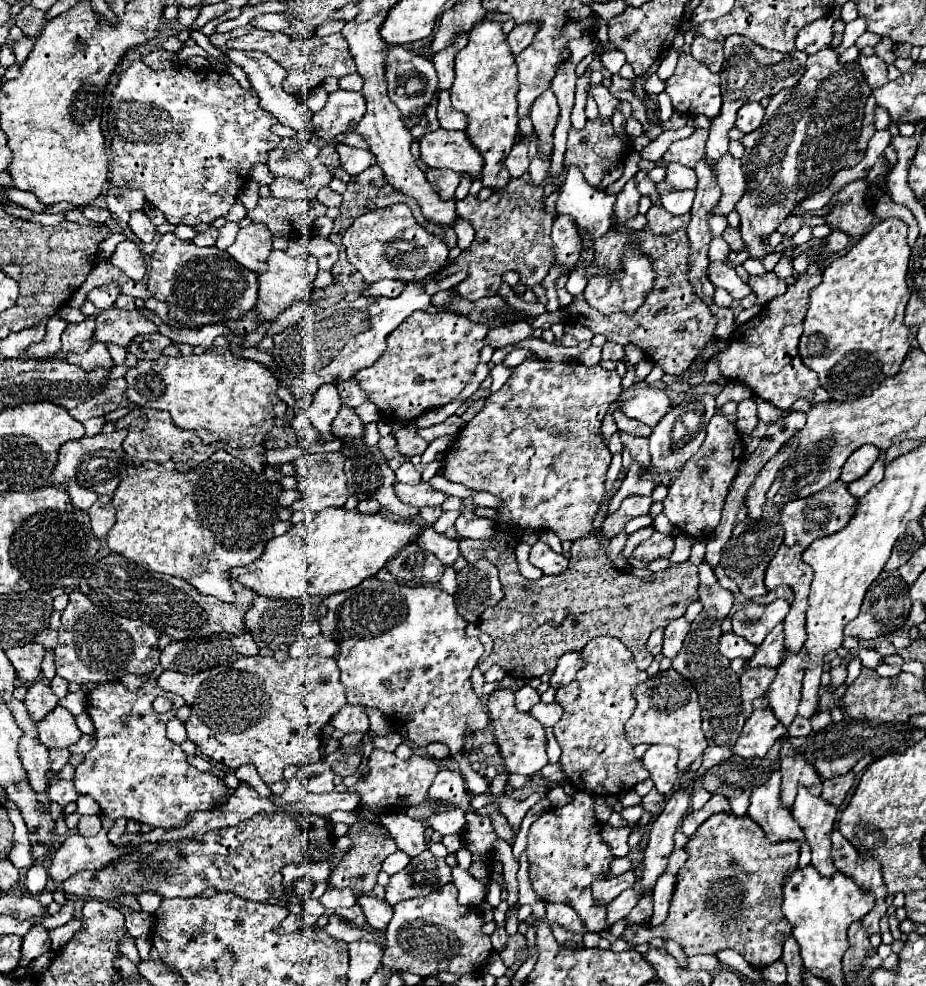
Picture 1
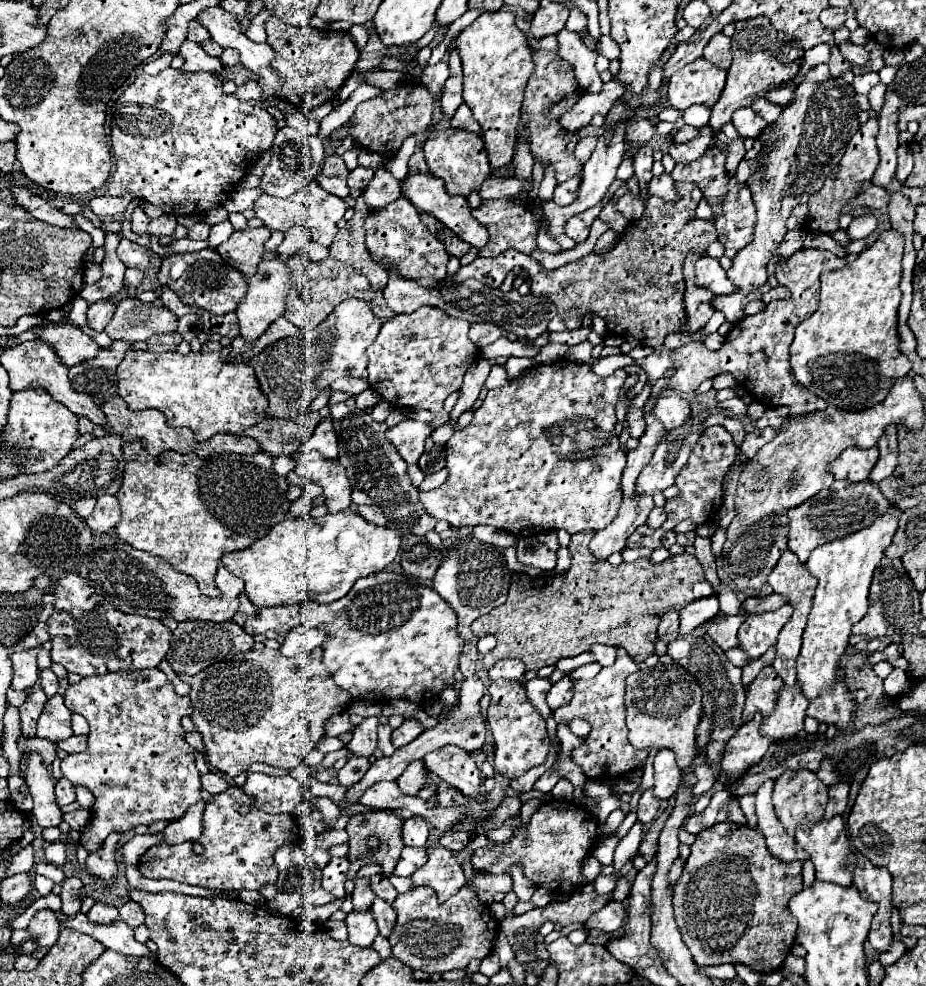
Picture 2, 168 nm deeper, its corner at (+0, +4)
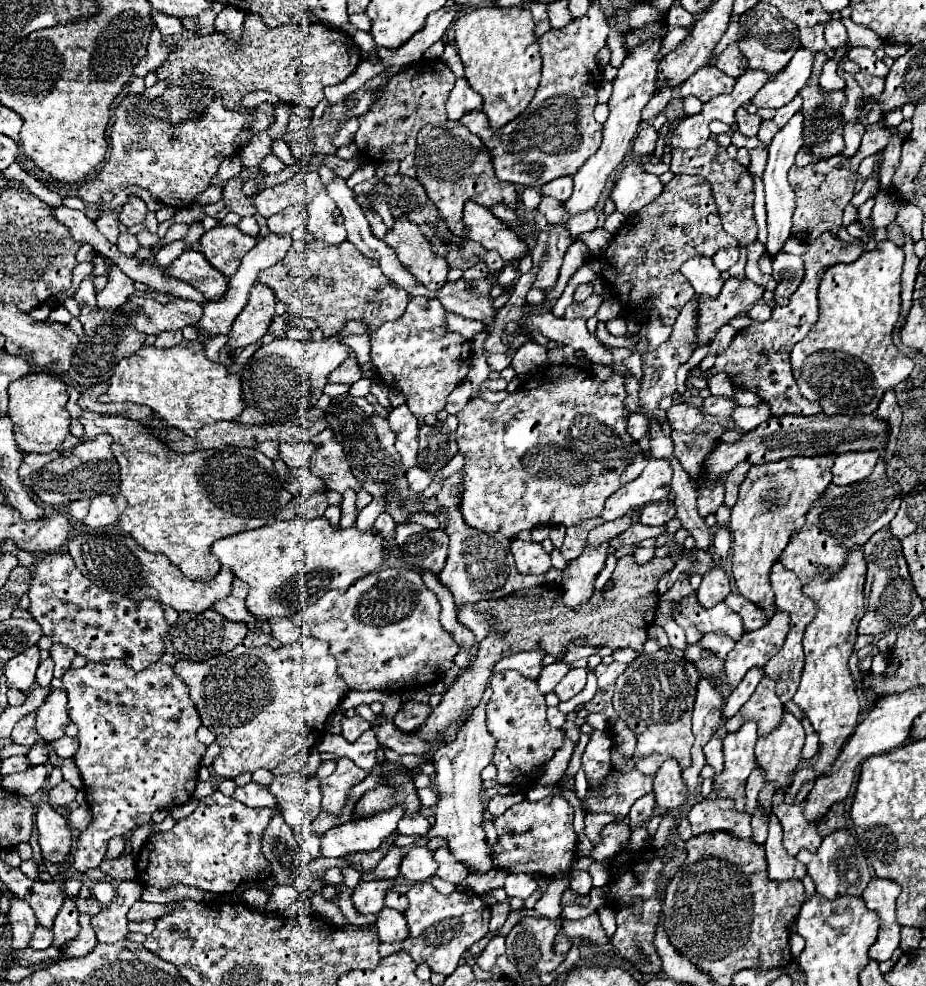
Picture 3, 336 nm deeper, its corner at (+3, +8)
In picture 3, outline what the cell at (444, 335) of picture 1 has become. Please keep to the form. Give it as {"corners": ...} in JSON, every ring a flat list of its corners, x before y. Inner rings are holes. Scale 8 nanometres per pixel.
{"corners":[[414,297,404,315,380,325,370,335,370,359,376,377,390,389,406,395,406,405,418,419,438,415,446,407,446,397,466,379,470,369,470,343,446,327,446,311,438,299]]}

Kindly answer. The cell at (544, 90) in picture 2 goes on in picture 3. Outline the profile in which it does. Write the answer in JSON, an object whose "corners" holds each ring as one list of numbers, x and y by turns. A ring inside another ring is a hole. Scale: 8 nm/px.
{"corners":[[590,3,584,17,572,19,568,27,560,31,550,29,538,39,542,79,524,113,496,133,490,131,482,111,462,115,460,123,478,135,490,151,492,165,500,181,540,189,552,179,574,175,578,167,582,167,582,163,598,151,602,141,602,125,594,119,592,111,596,107,596,89,602,75,596,63,596,53,606,45,608,31,608,19,600,3]]}

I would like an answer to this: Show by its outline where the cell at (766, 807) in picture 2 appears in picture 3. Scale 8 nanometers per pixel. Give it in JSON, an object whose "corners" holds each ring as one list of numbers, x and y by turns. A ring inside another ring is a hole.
{"corners":[[770,815,770,827,768,827,768,839,764,843,766,859,768,859,768,875,774,881,786,881,786,879,802,879,806,875,806,867,796,859,790,857,788,851,782,845,782,831,778,817]]}

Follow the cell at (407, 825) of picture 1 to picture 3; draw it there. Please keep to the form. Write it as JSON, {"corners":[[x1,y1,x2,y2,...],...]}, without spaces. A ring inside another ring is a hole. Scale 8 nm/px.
{"corners":[[412,813,412,815,404,815,400,821,398,821,398,833,404,833,404,835,426,835,430,831,430,823,428,819,422,815,422,813]]}

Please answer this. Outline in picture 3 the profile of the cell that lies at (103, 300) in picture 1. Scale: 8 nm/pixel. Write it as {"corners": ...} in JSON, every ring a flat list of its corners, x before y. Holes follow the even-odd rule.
{"corners":[[108,211,104,213,98,221,96,221,100,233,108,239,108,241,116,241,118,239,118,219,116,219,116,213,114,211]]}

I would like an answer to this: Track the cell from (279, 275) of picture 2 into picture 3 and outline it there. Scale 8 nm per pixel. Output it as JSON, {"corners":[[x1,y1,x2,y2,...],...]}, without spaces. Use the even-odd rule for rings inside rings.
{"corners":[[256,283,254,289,250,291,246,307,232,323,228,345,236,349,262,339,262,335,268,331,274,319,274,307,276,307,274,291,262,283]]}

